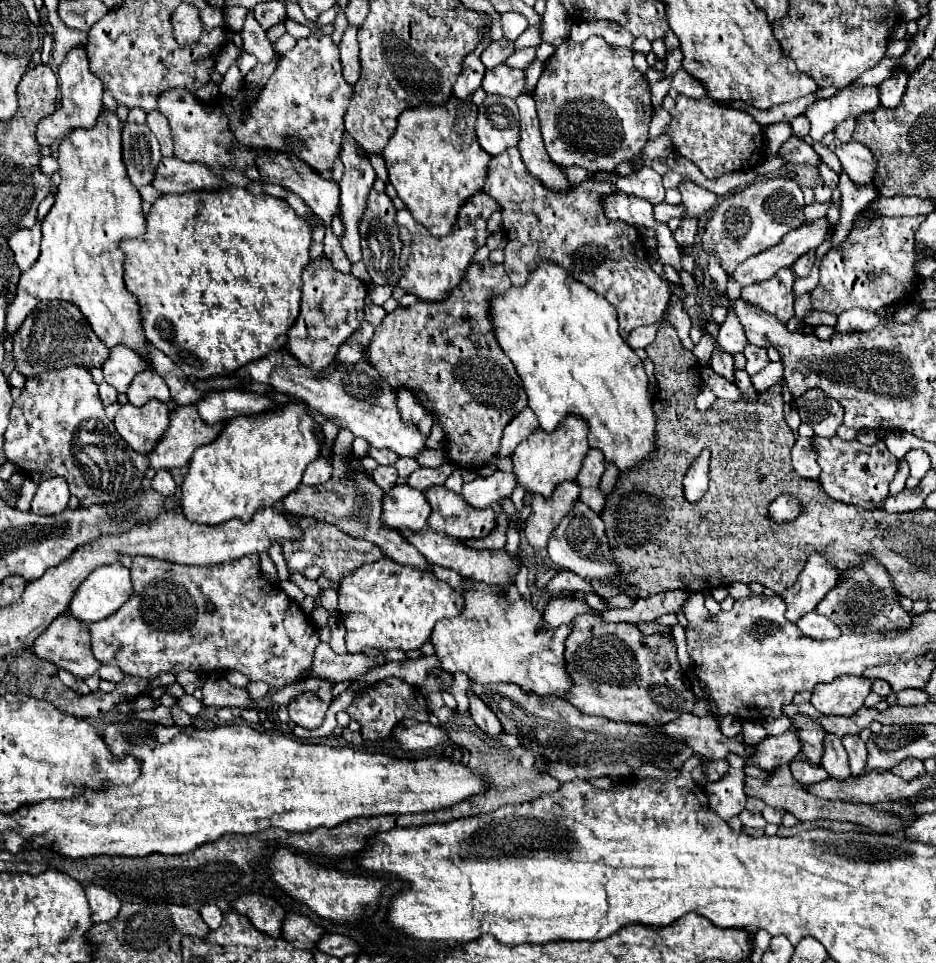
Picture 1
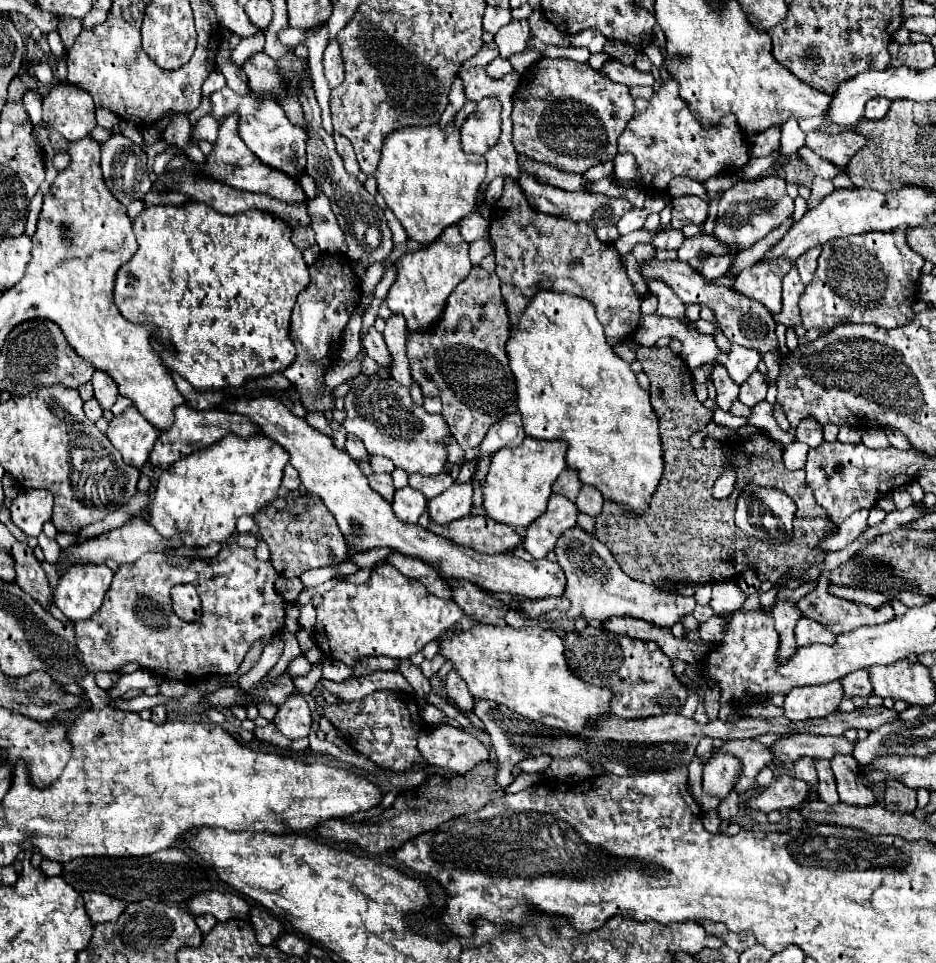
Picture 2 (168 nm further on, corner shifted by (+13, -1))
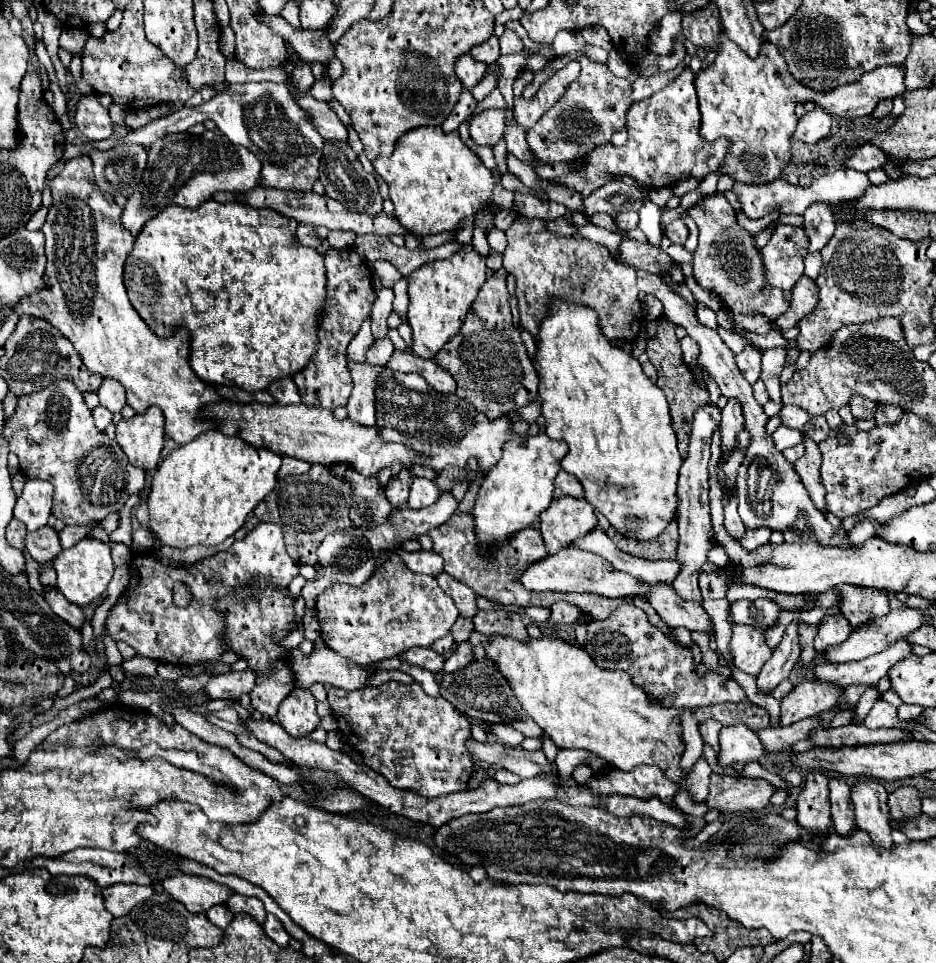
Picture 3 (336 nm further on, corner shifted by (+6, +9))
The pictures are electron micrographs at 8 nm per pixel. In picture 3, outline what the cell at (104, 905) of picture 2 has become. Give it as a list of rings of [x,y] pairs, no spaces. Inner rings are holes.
[[[114,884],[104,888],[104,904],[112,916],[126,916],[136,904],[148,900],[154,890],[152,886],[138,886],[138,884]]]

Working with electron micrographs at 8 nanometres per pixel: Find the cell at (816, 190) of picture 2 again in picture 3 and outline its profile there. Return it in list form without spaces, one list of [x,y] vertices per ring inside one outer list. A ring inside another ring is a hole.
[[[812,204],[806,212],[804,212],[804,230],[810,238],[810,252],[820,252],[828,240],[832,238],[834,230],[836,230],[836,220],[834,214],[830,210],[830,206],[826,204]]]

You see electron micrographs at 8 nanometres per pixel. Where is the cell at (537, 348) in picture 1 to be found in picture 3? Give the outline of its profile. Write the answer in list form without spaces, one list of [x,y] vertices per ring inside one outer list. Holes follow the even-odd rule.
[[[554,304],[554,312],[546,316],[538,332],[534,366],[540,376],[538,396],[542,400],[542,416],[546,418],[546,434],[568,444],[568,454],[560,462],[562,470],[580,480],[584,498],[596,512],[608,518],[616,532],[640,542],[656,540],[678,518],[676,480],[678,468],[684,462],[676,448],[664,392],[646,378],[636,358],[612,346],[598,332],[596,312],[582,308],[582,304]]]

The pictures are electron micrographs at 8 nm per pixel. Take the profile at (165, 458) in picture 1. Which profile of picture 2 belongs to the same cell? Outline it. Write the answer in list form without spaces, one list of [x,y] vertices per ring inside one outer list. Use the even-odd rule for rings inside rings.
[[[181,404],[175,408],[175,420],[173,420],[171,428],[163,430],[159,440],[155,442],[155,448],[151,450],[149,462],[153,466],[171,466],[179,458],[183,458],[195,450],[207,448],[227,434],[239,434],[239,436],[247,438],[247,436],[257,434],[257,432],[259,432],[259,426],[255,426],[253,422],[249,422],[241,414],[231,414],[231,412],[223,412],[223,410],[191,410],[189,406]]]

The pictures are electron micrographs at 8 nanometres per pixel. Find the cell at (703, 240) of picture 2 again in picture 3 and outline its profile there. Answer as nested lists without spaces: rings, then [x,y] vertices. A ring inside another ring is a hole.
[[[738,212],[738,222],[742,224],[742,228],[746,228],[748,232],[752,232],[752,234],[758,234],[758,232],[762,232],[768,224],[772,224],[772,220],[778,220],[780,218],[780,212],[772,212],[772,214],[768,214],[766,218],[760,218],[760,220],[750,220],[750,218],[746,218],[742,212]]]

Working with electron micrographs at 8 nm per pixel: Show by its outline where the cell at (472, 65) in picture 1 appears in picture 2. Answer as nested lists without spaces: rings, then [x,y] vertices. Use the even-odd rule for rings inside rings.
[[[457,74],[455,76],[455,80],[453,80],[453,84],[451,84],[451,90],[449,90],[449,106],[447,106],[447,110],[443,112],[443,116],[441,116],[441,126],[445,126],[461,108],[463,108],[463,104],[467,102],[467,98],[465,98],[465,94],[463,94],[463,80],[461,80],[461,76]]]

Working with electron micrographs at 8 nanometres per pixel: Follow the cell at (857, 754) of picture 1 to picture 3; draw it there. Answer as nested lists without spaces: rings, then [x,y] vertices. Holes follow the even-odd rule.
[[[856,782],[852,788],[856,826],[882,848],[892,848],[892,826],[886,790],[878,782]]]

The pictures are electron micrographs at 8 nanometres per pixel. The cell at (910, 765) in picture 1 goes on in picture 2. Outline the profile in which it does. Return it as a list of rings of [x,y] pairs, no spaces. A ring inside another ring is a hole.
[[[885,780],[885,798],[883,798],[885,806],[889,810],[899,810],[899,812],[911,812],[917,806],[915,800],[915,790],[907,788],[901,782],[893,782],[893,780]]]

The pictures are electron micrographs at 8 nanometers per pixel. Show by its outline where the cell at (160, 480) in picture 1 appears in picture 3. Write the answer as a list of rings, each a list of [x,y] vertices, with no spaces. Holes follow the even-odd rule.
[[[98,522],[86,524],[86,526],[64,526],[64,528],[58,532],[58,538],[60,538],[62,548],[70,548],[70,546],[74,546],[78,540],[86,538],[88,532],[90,532],[94,526],[98,526]]]

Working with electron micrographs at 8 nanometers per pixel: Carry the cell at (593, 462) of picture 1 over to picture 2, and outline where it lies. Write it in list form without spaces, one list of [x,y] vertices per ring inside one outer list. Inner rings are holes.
[[[565,468],[565,470],[559,474],[559,478],[555,480],[555,484],[553,484],[553,492],[563,494],[563,496],[567,496],[569,500],[575,500],[575,498],[577,498],[579,488],[581,488],[581,482],[579,482],[577,470],[573,470],[573,468]]]

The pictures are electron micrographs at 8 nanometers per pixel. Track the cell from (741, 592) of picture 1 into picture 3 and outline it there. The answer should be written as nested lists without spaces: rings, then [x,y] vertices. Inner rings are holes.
[[[794,620],[788,628],[786,628],[786,634],[780,642],[780,646],[772,652],[772,658],[764,664],[762,672],[758,674],[756,678],[756,684],[758,684],[758,690],[762,694],[770,694],[782,680],[788,678],[790,670],[796,666],[798,662],[798,622]]]

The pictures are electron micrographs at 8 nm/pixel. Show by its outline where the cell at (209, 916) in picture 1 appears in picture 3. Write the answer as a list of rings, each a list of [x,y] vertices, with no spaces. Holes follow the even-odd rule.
[[[224,904],[212,906],[210,910],[206,910],[206,916],[208,916],[208,920],[210,920],[212,924],[216,924],[218,928],[226,928],[226,926],[232,922],[232,918],[234,918],[234,914],[232,914]]]

